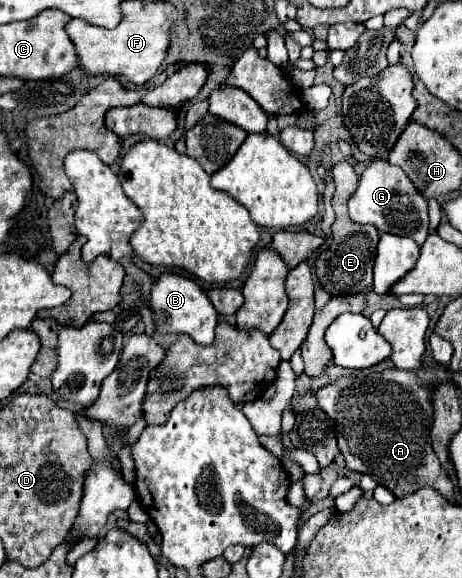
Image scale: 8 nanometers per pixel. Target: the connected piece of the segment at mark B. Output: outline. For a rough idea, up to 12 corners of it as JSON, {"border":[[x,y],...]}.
{"border":[[162,274],[156,332],[212,344],[218,312],[194,280]]}

